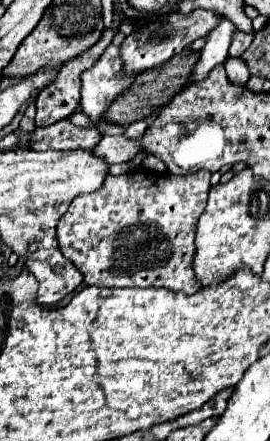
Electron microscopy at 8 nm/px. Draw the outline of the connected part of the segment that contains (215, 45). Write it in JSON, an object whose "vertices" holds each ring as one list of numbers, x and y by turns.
{"vertices":[[222,17,218,21,218,27,214,27,210,31,210,35,206,35,206,43,200,49,200,59,196,61,196,65,192,69,190,83,206,79,206,75,210,75,210,71,216,65,222,65,228,59,228,47,230,47,234,33,236,33,234,23,230,23,230,19,226,19,226,17]]}

